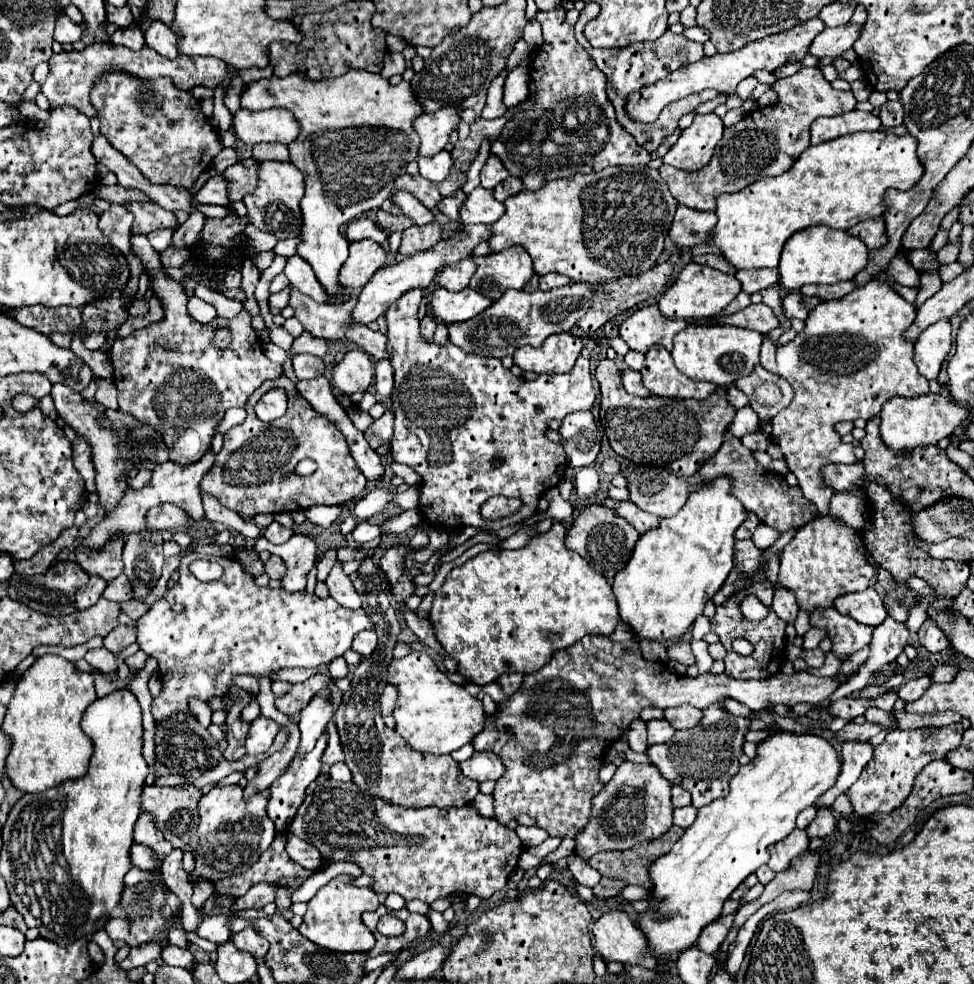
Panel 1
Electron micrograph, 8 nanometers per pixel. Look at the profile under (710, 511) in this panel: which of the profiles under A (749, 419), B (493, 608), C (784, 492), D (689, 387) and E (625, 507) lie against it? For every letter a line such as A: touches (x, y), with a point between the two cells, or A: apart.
A: apart
B: touches (616, 601)
C: touches (731, 489)
D: apart
E: touches (653, 527)

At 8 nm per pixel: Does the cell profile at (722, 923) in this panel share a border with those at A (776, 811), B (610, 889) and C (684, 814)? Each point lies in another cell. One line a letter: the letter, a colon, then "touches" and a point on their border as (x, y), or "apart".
A: touches (705, 927)
B: apart
C: apart

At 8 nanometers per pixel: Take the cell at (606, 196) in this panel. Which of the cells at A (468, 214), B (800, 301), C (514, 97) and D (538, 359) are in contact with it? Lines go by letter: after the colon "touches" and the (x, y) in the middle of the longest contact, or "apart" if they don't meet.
A: touches (500, 216)
B: apart
C: apart
D: apart

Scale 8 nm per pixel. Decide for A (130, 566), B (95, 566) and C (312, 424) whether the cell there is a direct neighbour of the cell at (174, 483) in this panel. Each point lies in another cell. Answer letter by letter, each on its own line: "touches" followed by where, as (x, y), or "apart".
A: touches (135, 532)
B: touches (103, 543)
C: touches (205, 475)

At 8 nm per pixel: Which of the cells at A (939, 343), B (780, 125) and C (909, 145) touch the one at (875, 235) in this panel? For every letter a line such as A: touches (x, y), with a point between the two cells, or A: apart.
A: apart
B: apart
C: touches (863, 220)

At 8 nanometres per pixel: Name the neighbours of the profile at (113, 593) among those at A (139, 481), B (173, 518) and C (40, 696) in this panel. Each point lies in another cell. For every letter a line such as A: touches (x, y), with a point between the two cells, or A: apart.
A: apart
B: apart
C: apart

